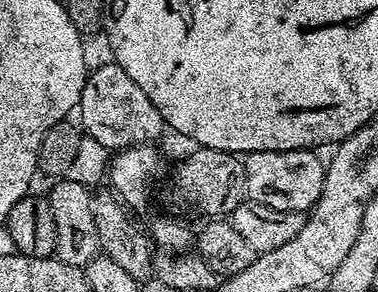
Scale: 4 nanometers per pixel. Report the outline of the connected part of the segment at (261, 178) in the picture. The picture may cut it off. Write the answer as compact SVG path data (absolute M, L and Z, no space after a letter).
M309 149L245 154L247 198L264 203L264 207L276 207L276 211L306 213L313 210L326 182L326 165L318 155Z

